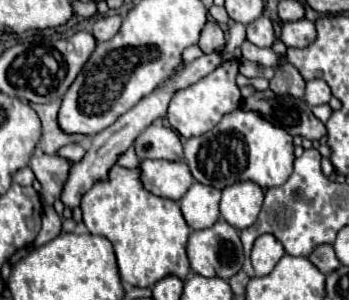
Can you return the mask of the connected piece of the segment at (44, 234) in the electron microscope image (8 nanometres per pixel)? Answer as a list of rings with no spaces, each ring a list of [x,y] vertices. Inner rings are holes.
[[[45,206],[45,214],[43,214],[43,226],[39,230],[39,234],[33,240],[33,248],[39,248],[43,244],[47,244],[49,240],[53,240],[55,236],[61,234],[61,218],[59,214],[53,210],[53,206]]]

